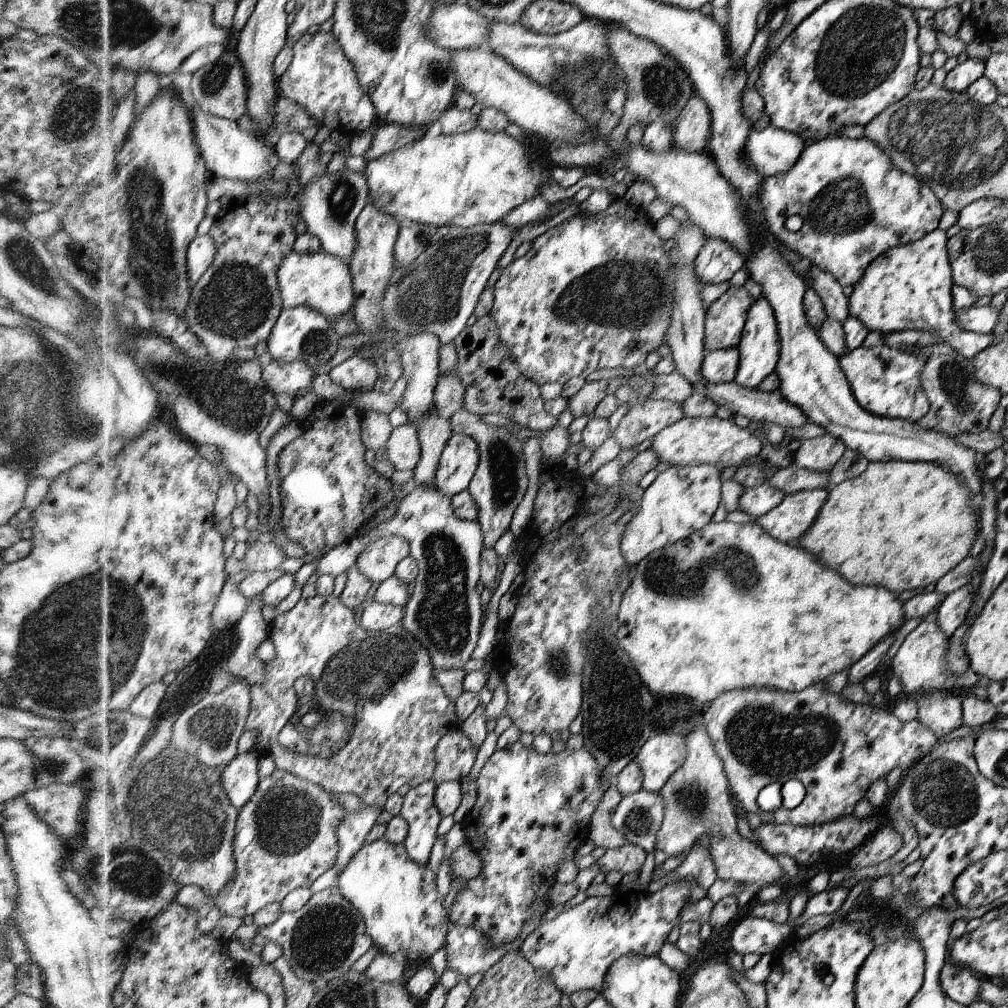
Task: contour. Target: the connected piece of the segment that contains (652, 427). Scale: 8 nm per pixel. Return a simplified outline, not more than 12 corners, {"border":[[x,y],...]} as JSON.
{"border":[[647,398],[629,408],[612,436],[643,447],[679,422],[682,403]]}

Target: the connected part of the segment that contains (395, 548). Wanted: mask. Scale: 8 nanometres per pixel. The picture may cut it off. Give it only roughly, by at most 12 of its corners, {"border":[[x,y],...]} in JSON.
{"border":[[390,536],[369,544],[356,567],[382,584],[410,554],[406,539]]}

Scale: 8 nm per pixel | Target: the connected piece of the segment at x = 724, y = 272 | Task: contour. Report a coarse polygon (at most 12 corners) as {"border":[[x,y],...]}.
{"border":[[707,238],[695,259],[702,284],[730,280],[745,263],[728,241]]}

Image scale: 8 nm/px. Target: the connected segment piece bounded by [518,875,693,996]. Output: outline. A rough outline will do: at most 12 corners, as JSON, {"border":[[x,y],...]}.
{"border":[[692,880],[616,890],[539,922],[518,950],[570,996],[659,957]]}

